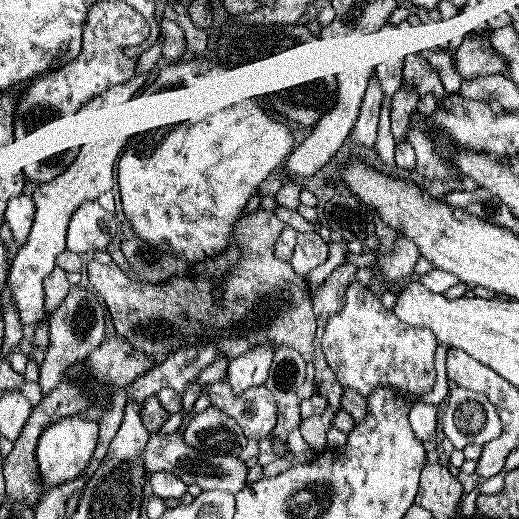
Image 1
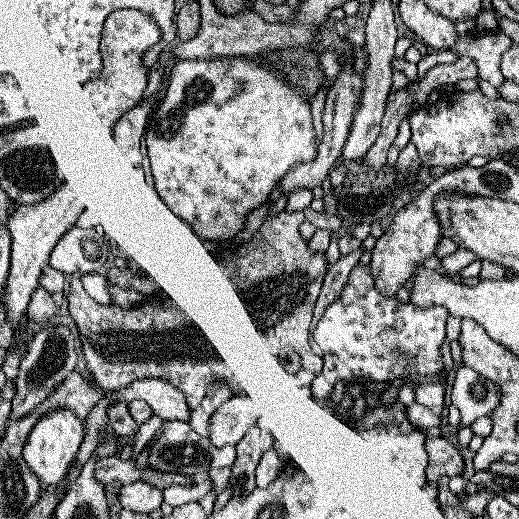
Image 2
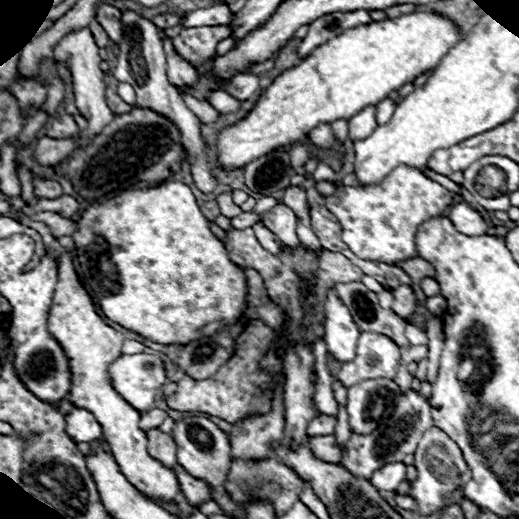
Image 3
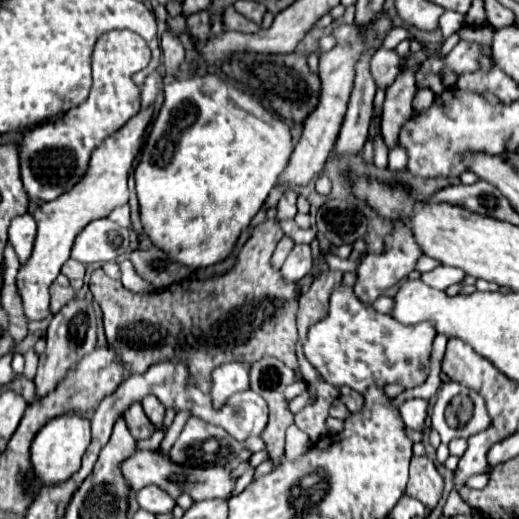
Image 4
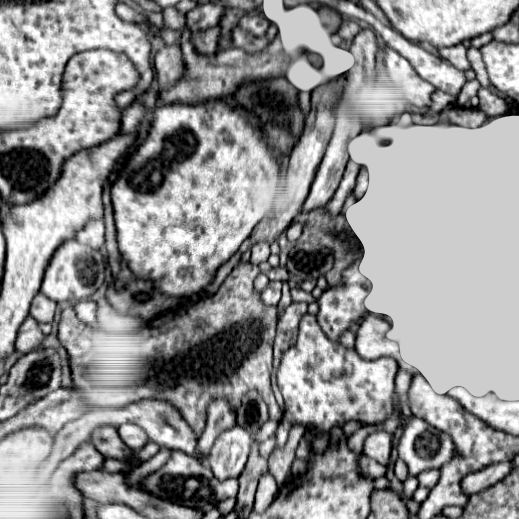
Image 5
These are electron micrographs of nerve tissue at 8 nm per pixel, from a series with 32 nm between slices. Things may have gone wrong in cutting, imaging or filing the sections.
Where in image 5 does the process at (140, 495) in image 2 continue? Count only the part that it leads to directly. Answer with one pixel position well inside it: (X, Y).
(123, 518)

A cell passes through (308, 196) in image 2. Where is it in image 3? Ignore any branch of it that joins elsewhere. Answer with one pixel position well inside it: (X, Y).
(228, 207)

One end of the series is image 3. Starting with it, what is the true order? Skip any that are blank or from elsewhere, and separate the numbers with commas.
3, 1, 4, 5, 2

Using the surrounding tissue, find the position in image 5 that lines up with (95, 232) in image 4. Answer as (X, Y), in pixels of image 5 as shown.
(65, 258)

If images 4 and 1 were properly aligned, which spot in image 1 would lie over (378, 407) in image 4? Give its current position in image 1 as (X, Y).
(384, 417)

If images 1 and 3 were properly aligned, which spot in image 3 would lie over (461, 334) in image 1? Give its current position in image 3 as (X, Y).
(424, 140)

